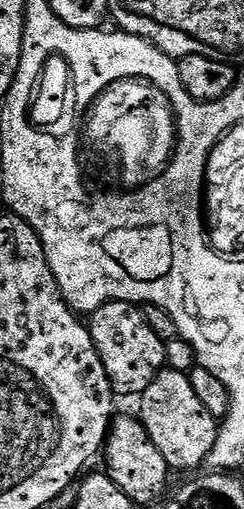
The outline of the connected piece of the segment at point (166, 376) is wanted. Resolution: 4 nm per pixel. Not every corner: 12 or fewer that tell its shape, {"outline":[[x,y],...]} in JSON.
{"outline":[[159,372],[138,419],[169,469],[207,461],[218,420],[185,373]]}

